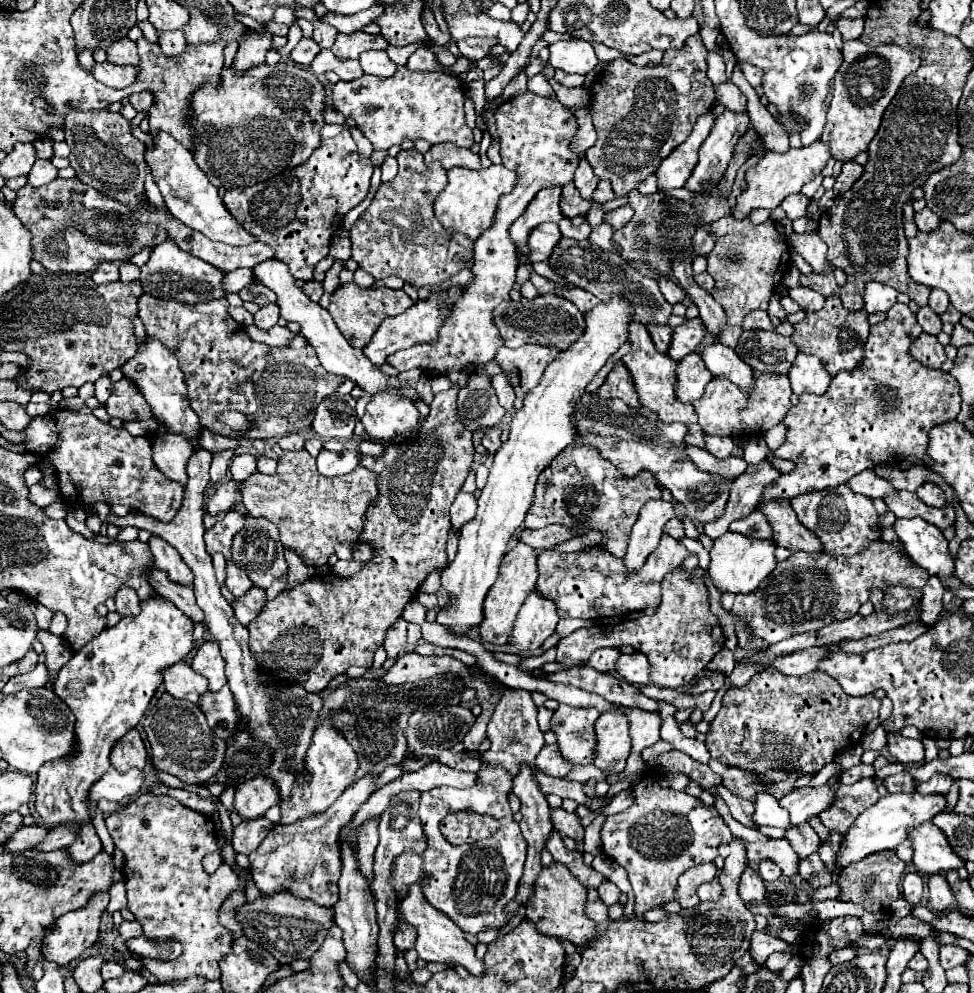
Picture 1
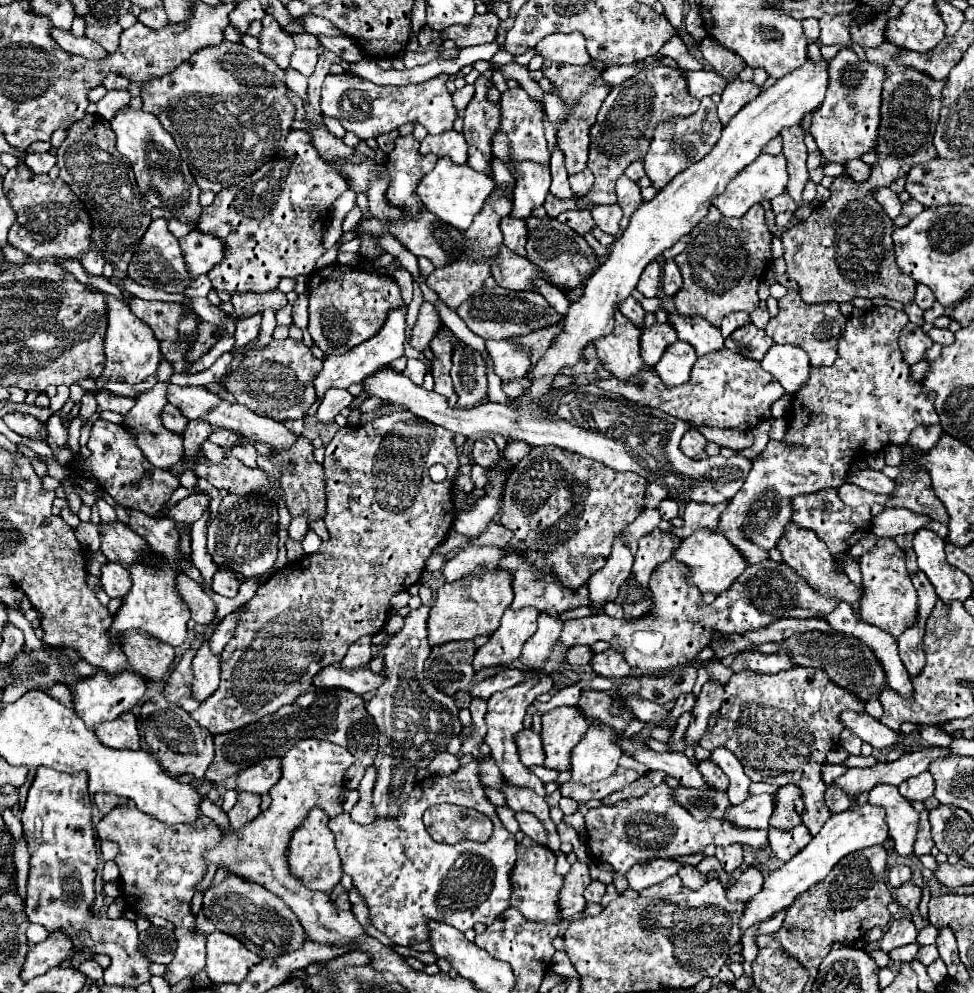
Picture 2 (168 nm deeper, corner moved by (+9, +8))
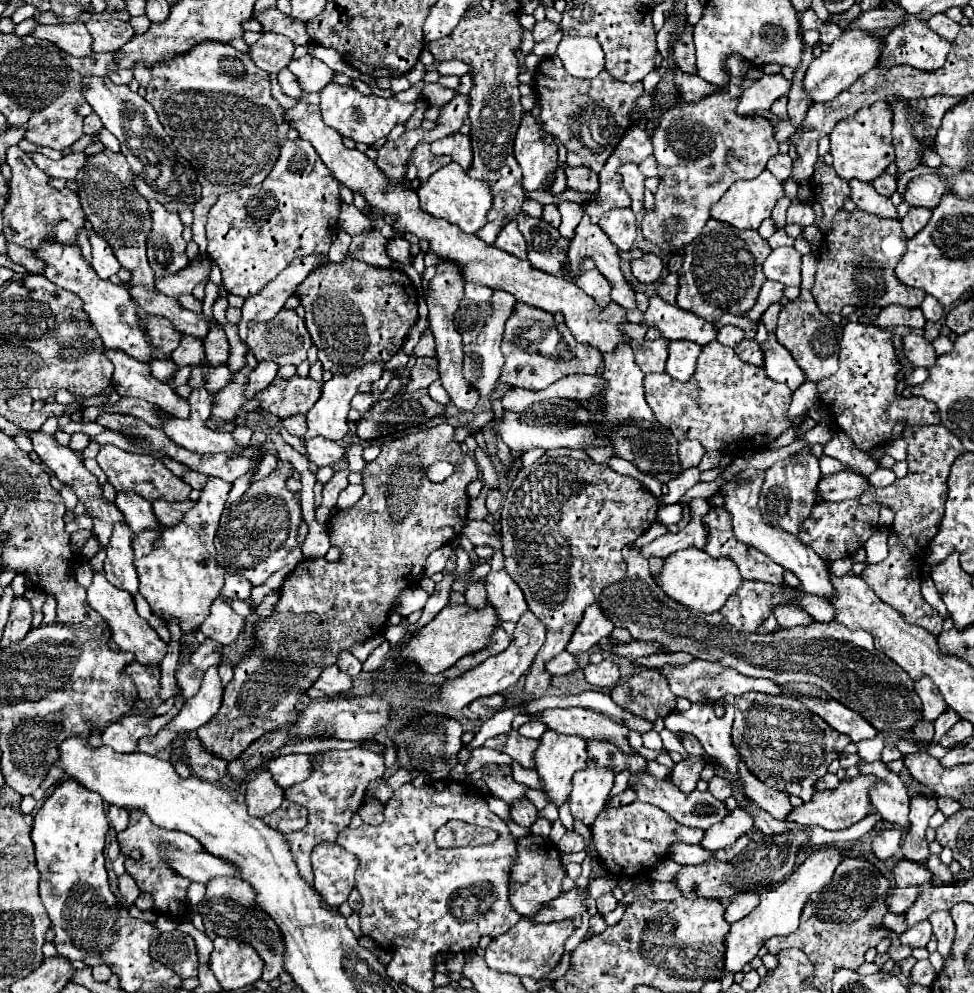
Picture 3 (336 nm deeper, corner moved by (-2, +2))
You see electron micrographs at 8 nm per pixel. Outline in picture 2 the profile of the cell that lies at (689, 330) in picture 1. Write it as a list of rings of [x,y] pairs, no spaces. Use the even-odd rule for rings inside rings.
[[[669,323],[663,325],[651,325],[641,329],[641,337],[639,337],[639,345],[641,345],[641,359],[649,365],[655,367],[657,361],[661,359],[663,351],[677,341],[677,335],[673,331],[673,327],[669,327]]]

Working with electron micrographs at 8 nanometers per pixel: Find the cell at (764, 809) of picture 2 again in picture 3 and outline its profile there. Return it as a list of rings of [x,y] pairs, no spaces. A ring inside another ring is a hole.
[[[736,807],[728,817],[724,817],[724,821],[712,825],[712,829],[706,831],[706,835],[704,835],[700,845],[704,849],[718,851],[722,847],[732,845],[744,833],[752,833],[752,831],[756,831],[754,817],[750,813],[746,813],[744,809]]]

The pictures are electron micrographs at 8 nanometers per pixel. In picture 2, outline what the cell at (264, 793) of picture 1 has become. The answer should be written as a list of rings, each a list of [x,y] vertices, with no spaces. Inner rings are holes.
[[[281,757],[261,759],[259,763],[247,767],[245,771],[241,771],[241,775],[237,775],[237,791],[265,795],[279,781],[279,777],[281,777]]]

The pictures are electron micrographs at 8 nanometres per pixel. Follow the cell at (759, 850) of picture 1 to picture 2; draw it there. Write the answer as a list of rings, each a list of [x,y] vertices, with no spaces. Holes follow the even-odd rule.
[[[665,783],[649,789],[641,797],[623,799],[613,805],[601,805],[589,809],[585,815],[587,829],[587,847],[591,855],[609,863],[615,871],[627,873],[635,863],[647,859],[667,859],[673,855],[691,855],[703,849],[705,845],[731,845],[741,843],[753,849],[767,849],[767,831],[737,831],[737,827],[729,827],[723,819],[693,819],[683,807],[677,807],[669,799],[669,787]]]

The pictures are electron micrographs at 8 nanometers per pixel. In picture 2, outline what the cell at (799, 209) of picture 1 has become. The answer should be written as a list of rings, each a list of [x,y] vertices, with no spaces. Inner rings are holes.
[[[783,193],[783,195],[779,195],[777,199],[771,201],[771,209],[773,209],[775,213],[781,213],[781,211],[795,213],[795,211],[797,211],[797,203],[795,203],[787,193]]]

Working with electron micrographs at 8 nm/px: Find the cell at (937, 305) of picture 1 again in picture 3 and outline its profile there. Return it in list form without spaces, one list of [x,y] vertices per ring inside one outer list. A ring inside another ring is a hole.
[[[926,295],[926,299],[924,299],[924,303],[920,305],[920,309],[922,309],[922,313],[924,313],[924,317],[926,317],[928,321],[940,321],[940,319],[944,317],[944,307],[942,307],[940,301],[936,301],[932,295]]]

